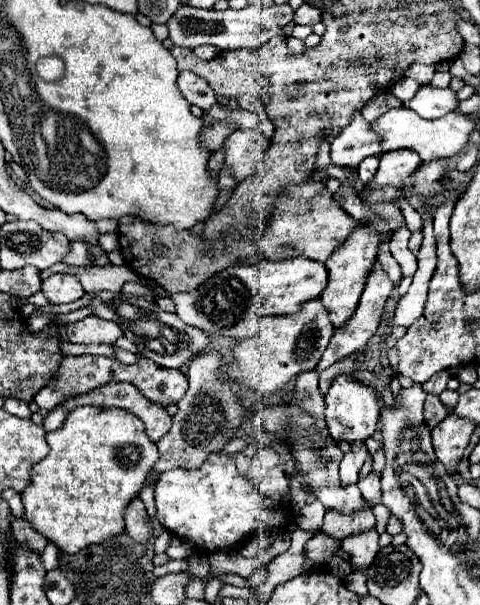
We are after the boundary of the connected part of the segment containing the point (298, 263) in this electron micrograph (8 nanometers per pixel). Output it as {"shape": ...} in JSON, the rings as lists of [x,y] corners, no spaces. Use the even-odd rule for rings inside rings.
{"shape":[[[299,256],[279,262],[263,260],[257,264],[231,266],[205,280],[193,292],[173,294],[171,298],[177,306],[177,316],[187,324],[197,326],[211,336],[229,336],[239,340],[255,336],[263,316],[289,316],[299,312],[305,302],[319,298],[325,286],[325,264]]]}

